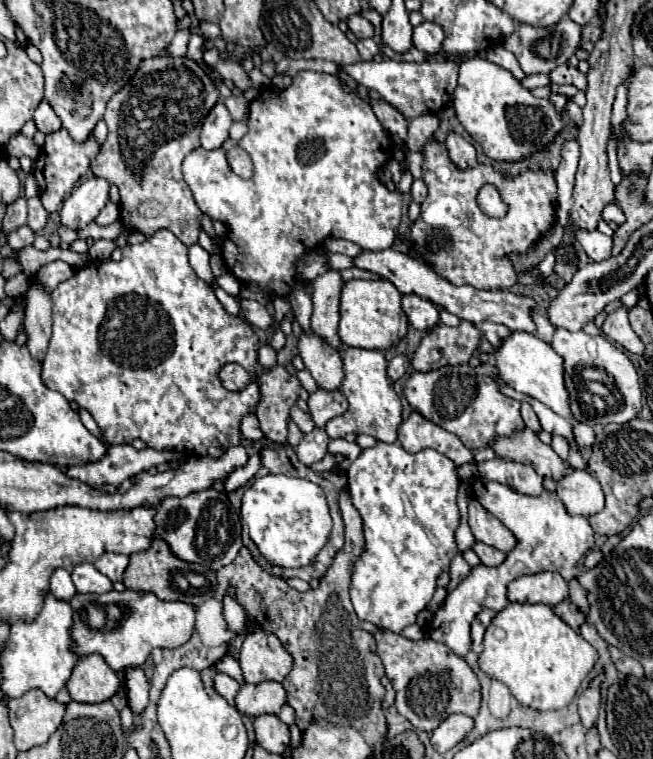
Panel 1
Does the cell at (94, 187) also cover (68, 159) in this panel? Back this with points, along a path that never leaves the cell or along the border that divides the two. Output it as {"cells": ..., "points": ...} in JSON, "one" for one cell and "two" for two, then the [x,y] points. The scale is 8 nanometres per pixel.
{"cells":"two","points":[[59,211],[63,201],[72,193],[75,185],[83,177],[90,174]]}

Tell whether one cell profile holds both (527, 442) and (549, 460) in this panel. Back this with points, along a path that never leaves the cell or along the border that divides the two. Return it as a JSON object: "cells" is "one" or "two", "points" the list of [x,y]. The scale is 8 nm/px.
{"cells":"one","points":[[534,457]]}

